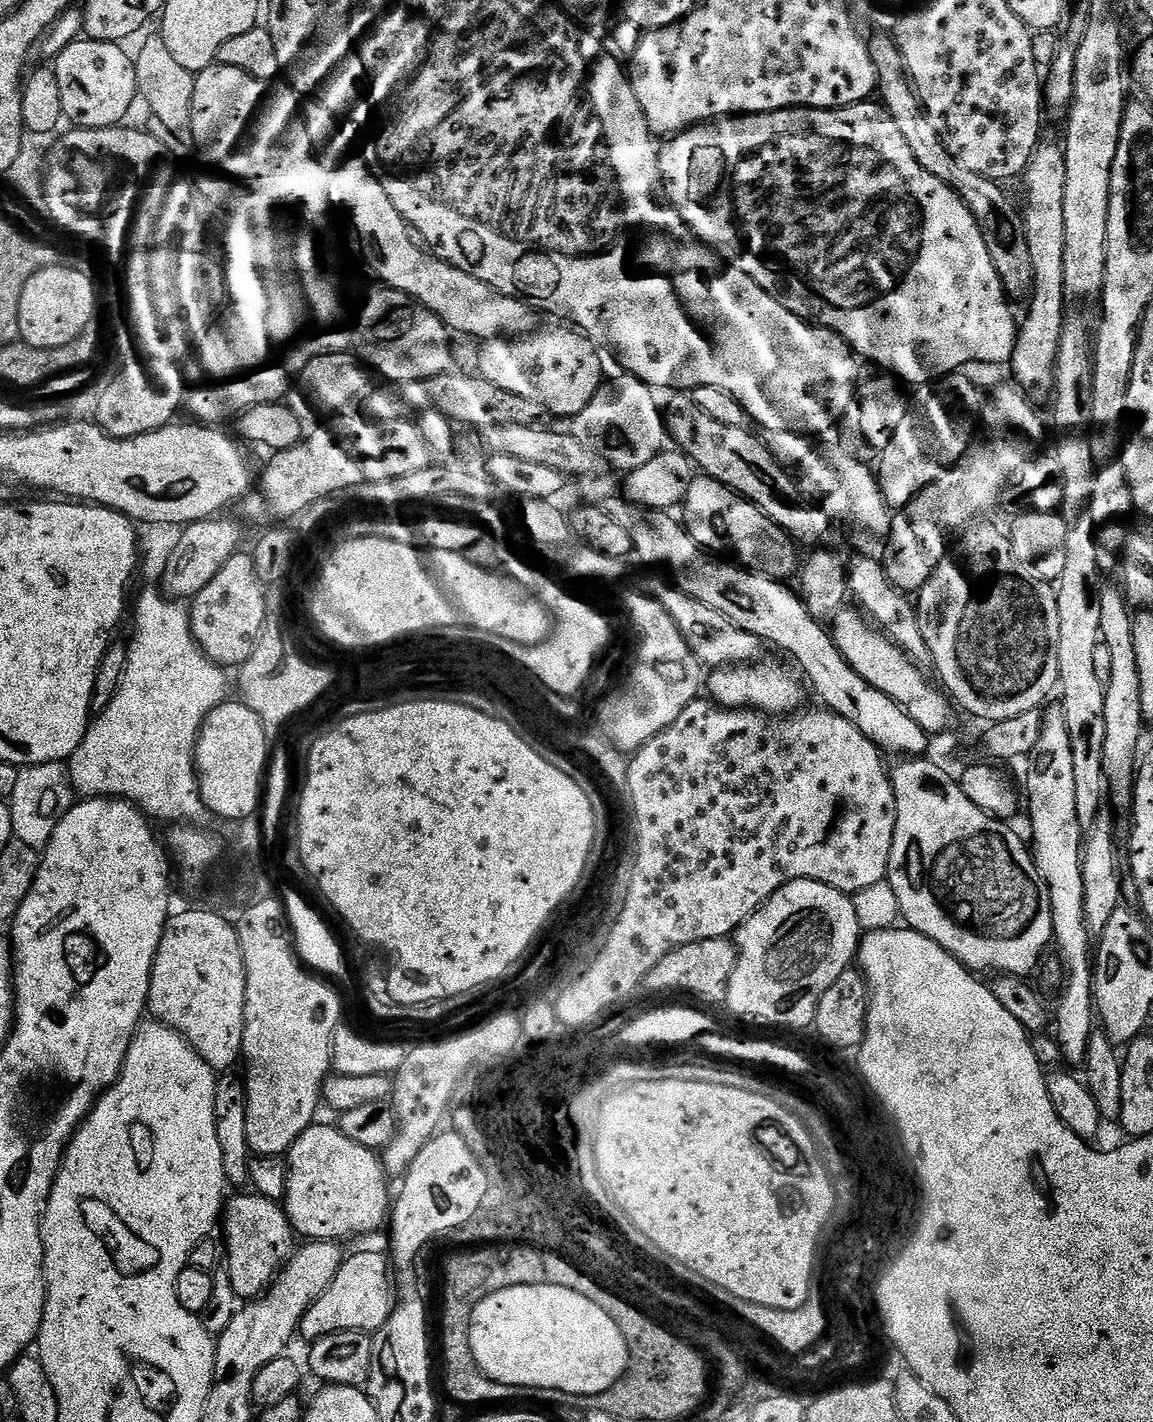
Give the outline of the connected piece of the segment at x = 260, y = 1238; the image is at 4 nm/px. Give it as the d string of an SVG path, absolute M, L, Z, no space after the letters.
M236 1194L236 1197L225 1203L222 1213L222 1248L226 1253L226 1270L230 1274L230 1283L234 1285L234 1291L240 1295L241 1301L251 1302L258 1296L264 1295L276 1279L281 1267L288 1263L294 1251L294 1233L292 1224L288 1220L288 1214L277 1201L259 1194Z

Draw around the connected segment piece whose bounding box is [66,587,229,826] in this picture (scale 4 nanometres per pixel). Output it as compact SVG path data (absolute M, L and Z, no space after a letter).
M159 587L156 588L148 588L144 593L141 594L140 597L135 597L134 600L134 608L136 604L136 633L132 636L132 644L129 643L127 645L128 657L126 658L126 670L122 674L122 682L120 683L120 689L118 690L118 694L114 694L114 698L110 702L110 706L106 706L99 712L99 714L89 723L88 732L82 738L82 742L78 746L78 750L74 750L74 754L71 758L66 761L66 767L68 769L68 773L70 774L70 778L72 779L72 787L75 789L77 793L81 797L84 798L111 798L114 800L128 800L129 803L136 805L137 808L140 809L146 816L150 817L153 821L159 822L159 820L176 820L172 822L179 822L184 826L200 826L205 823L204 819L209 819L210 813L208 807L204 804L204 799L200 797L200 778L196 774L196 743L198 742L198 738L200 737L200 728L204 725L204 720L207 716L212 713L218 705L225 703L229 699L228 696L228 676L229 673L225 671L225 669L221 668L219 664L216 664L212 660L208 659L208 655L200 649L198 646L198 642L194 638L194 634L192 633L192 617L190 615L189 609L185 607L183 603L179 600L174 600L169 598L167 595L162 594L161 589Z

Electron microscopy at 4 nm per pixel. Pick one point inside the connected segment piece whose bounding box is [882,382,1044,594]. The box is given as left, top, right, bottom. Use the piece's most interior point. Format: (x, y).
(1012, 426)

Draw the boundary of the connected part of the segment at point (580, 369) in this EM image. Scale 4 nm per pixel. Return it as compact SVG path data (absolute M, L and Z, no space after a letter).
M541 327L523 338L487 341L478 352L479 375L494 382L494 386L502 386L502 390L510 390L510 394L522 394L522 398L539 402L553 417L577 416L590 406L606 373L600 365L597 345L571 327L560 327L564 328Z

